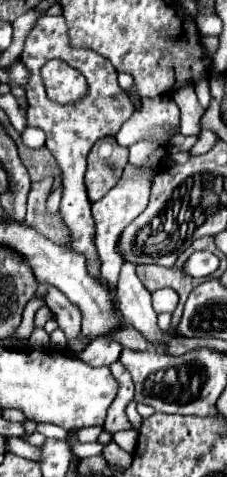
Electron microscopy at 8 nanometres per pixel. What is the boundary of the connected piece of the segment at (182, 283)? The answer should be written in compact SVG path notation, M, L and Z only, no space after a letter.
M138 265L136 273L138 273L138 277L142 277L142 283L148 289L154 291L154 289L162 289L162 287L172 287L180 295L180 303L178 303L176 311L172 313L172 323L170 323L172 329L176 329L182 319L182 309L184 309L184 301L186 301L188 293L207 279L186 277L179 265L175 265L173 268L162 267L162 265Z

